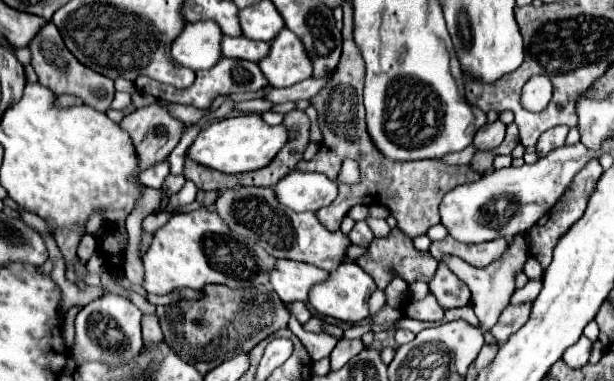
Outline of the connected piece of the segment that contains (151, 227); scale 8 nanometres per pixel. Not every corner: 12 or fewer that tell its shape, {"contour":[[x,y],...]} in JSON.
{"contour":[[165,210],[147,216],[142,229],[154,234],[172,217]]}

